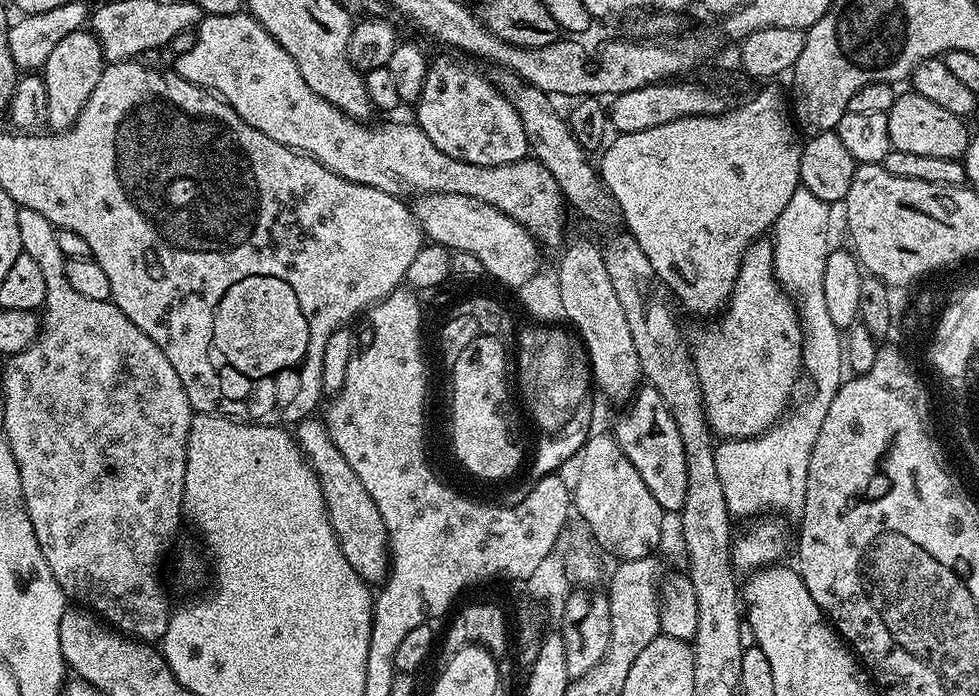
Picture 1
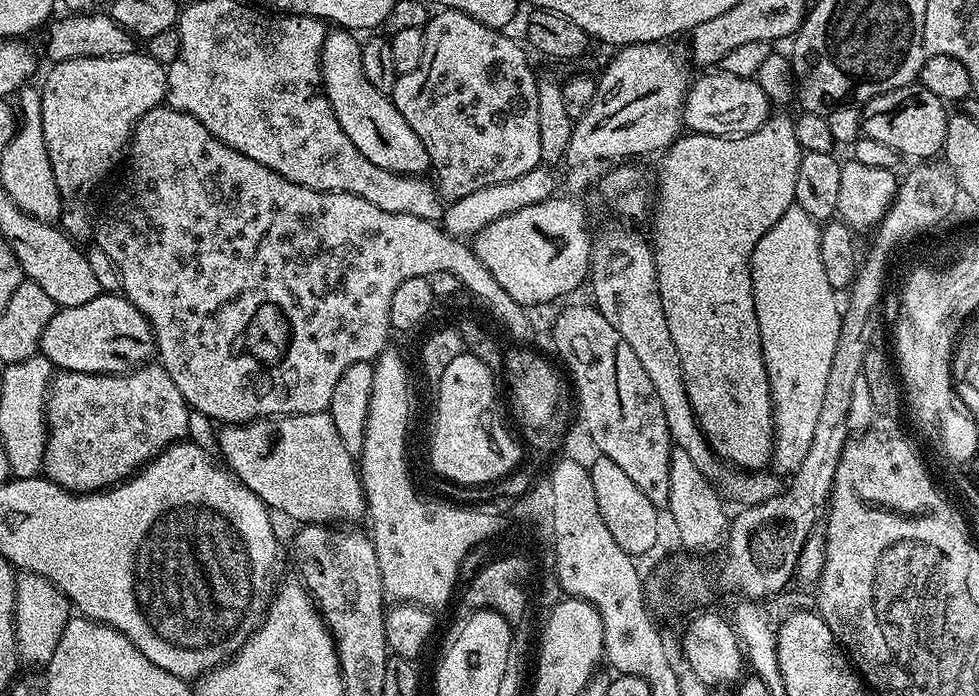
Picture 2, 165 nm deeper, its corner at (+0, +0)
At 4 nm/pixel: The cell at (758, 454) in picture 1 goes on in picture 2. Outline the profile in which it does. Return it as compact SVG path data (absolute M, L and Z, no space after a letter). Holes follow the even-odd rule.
M793 206L762 234L752 255L752 293L754 310L760 327L762 354L766 362L766 374L772 391L772 413L776 434L772 442L772 464L780 474L794 474L802 466L810 446L814 442L814 426L818 426L818 414L826 395L826 381L830 374L830 361L834 358L834 346L838 346L841 305L836 305L837 289L826 282L822 270L822 258L818 251L821 225L806 210Z

